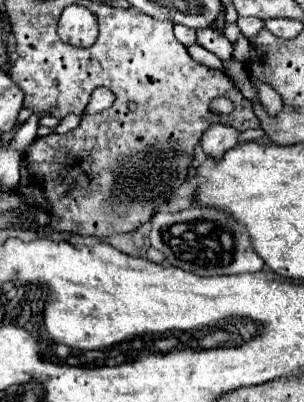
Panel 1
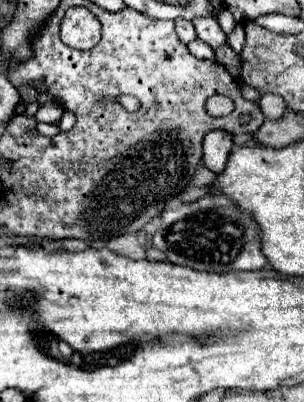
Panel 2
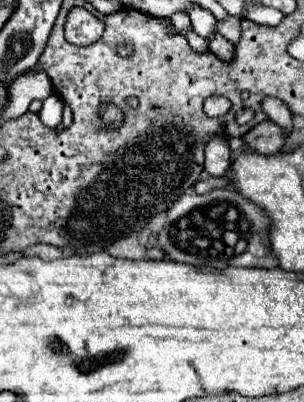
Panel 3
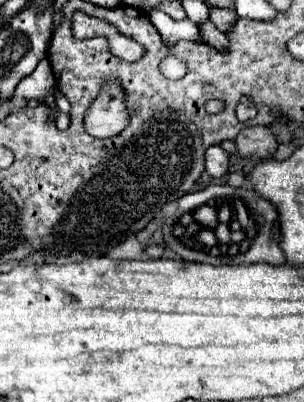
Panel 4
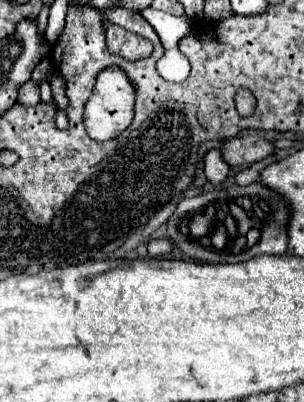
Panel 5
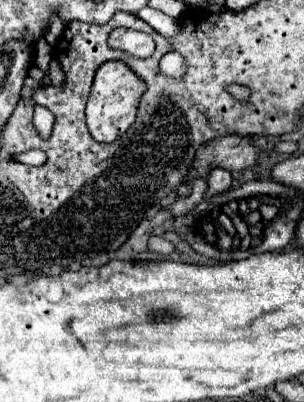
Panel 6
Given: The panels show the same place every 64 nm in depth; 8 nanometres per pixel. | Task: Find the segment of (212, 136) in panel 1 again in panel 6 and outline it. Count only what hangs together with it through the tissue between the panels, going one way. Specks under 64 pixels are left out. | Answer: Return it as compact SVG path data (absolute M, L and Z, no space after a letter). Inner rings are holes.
M216 168L208 176L206 198L208 196L214 196L214 194L220 194L220 192L226 192L230 186L232 186L232 174L226 172L226 170L222 170L222 168Z

